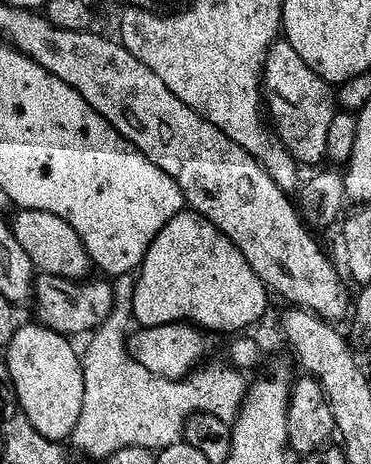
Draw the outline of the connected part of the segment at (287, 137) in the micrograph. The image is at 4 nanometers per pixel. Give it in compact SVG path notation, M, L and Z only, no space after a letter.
M285 38L275 39L266 55L265 69L260 77L264 85L264 104L268 116L274 119L273 131L288 149L291 158L299 165L321 165L327 159L328 126L332 115L330 108L331 85L320 79L292 50Z

